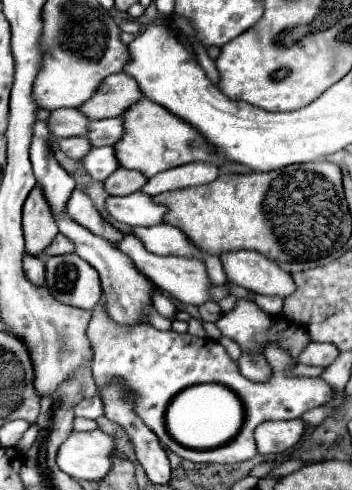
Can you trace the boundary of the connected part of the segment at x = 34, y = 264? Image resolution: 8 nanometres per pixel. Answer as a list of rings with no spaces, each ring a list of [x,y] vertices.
[[[24,255],[24,273],[34,285],[42,287],[44,285],[44,259],[32,259],[32,255]]]

